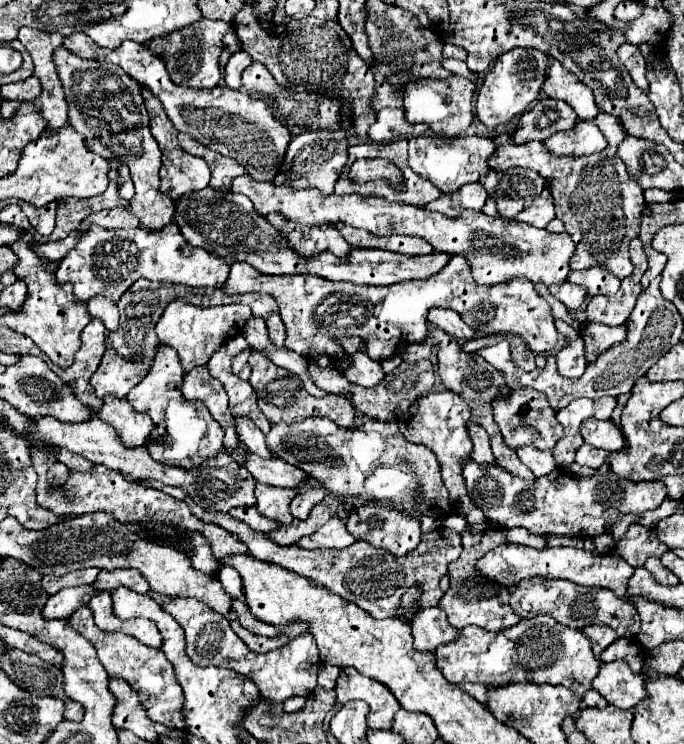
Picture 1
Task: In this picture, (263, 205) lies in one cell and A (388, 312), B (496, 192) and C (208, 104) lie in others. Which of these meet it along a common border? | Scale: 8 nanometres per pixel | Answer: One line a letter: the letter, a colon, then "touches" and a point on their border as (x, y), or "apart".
A: touches (489, 285)
B: touches (506, 218)
C: touches (257, 179)

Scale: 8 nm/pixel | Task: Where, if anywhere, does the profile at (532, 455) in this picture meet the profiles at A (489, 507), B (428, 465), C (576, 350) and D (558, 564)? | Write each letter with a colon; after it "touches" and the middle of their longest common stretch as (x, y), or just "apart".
A: touches (544, 475)
B: apart
C: apart
D: apart

